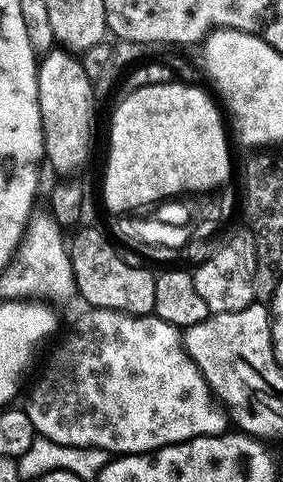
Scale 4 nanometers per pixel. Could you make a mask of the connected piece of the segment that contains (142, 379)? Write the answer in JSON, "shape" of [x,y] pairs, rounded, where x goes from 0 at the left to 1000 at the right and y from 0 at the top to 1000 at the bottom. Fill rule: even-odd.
{"shape":[[[304,641],[304,647],[261,670],[261,680],[219,703],[219,714],[177,737],[177,755],[148,770],[148,780],[120,795],[106,811],[106,830],[85,836],[99,865],[113,865],[113,882],[138,905],[180,911],[226,925],[350,927],[360,934],[417,944],[498,944],[558,936],[569,927],[601,927],[611,919],[647,919],[710,902],[781,902],[806,886],[806,855],[763,826],[728,784],[675,745],[650,718],[650,695],[633,680],[611,678],[594,666],[562,662],[555,654],[445,654],[431,645],[385,645],[382,641]]]}

